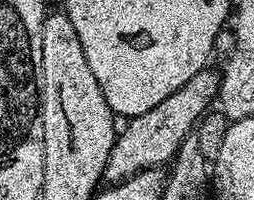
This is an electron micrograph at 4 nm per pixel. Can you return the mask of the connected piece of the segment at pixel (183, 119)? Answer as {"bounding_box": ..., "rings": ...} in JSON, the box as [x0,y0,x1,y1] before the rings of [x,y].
{"bounding_box":[104,67,221,183],"rings":[[[212,67],[200,69],[198,75],[194,75],[194,79],[186,79],[174,95],[166,95],[158,107],[150,107],[150,111],[131,118],[127,130],[116,135],[110,159],[104,168],[104,181],[119,183],[143,169],[167,166],[175,158],[180,144],[193,136],[203,115],[213,108],[220,96],[220,78],[221,74],[217,70],[215,73]]]}

